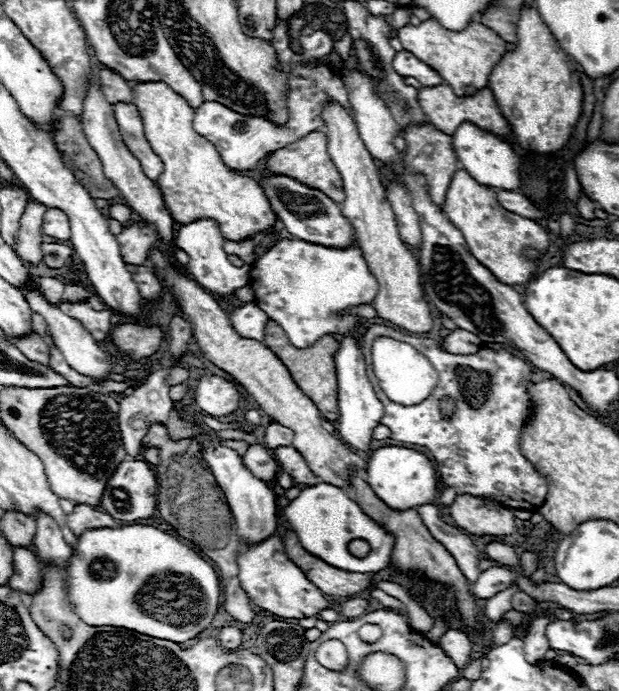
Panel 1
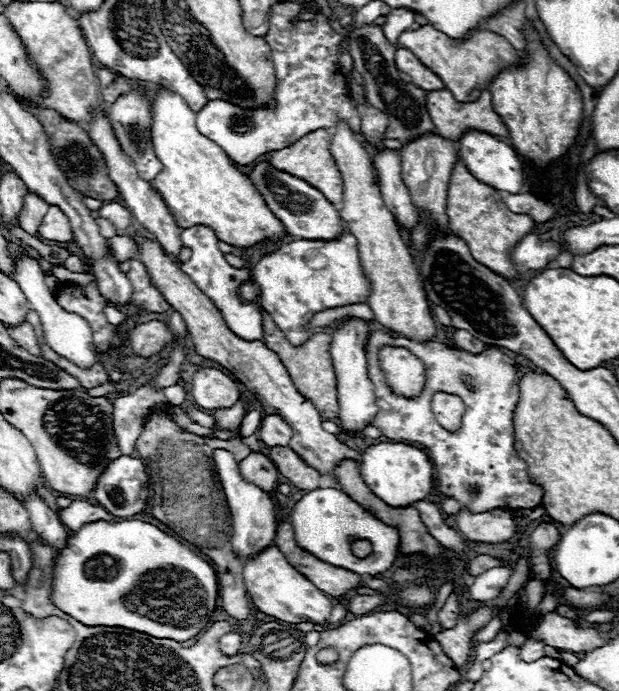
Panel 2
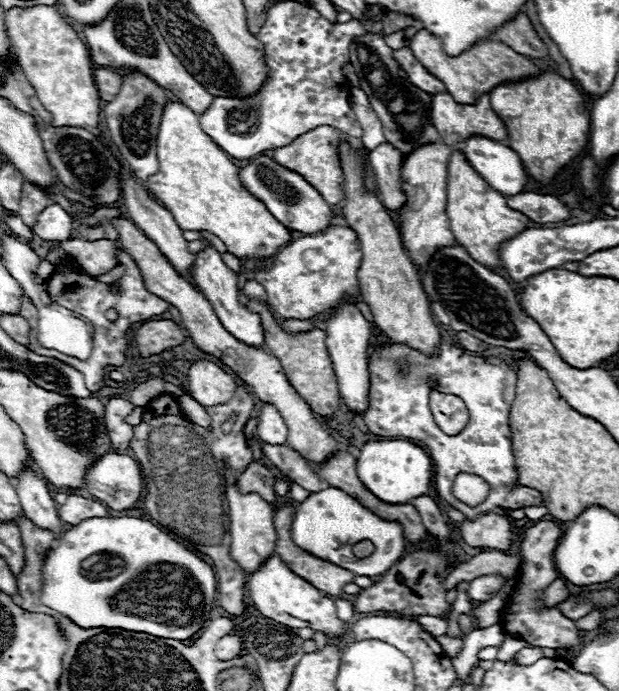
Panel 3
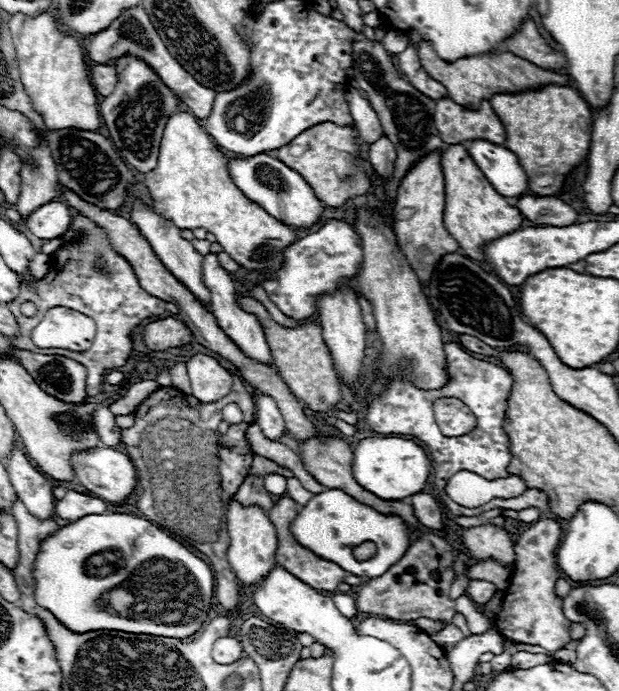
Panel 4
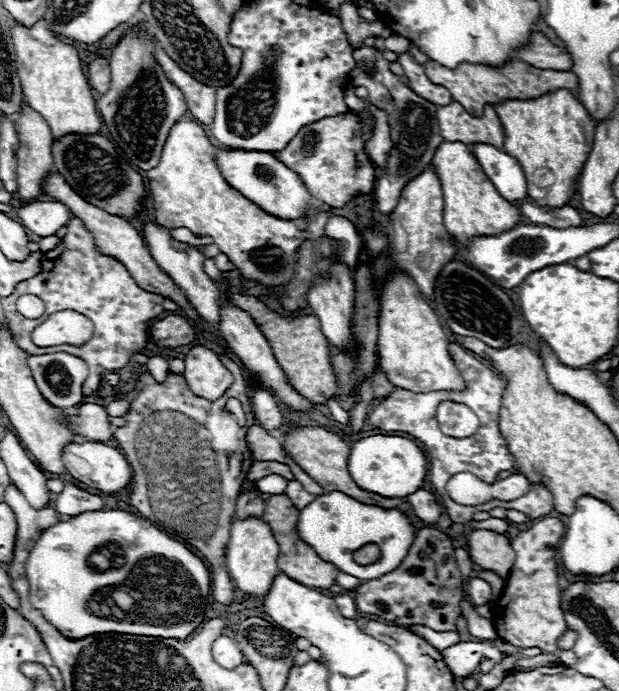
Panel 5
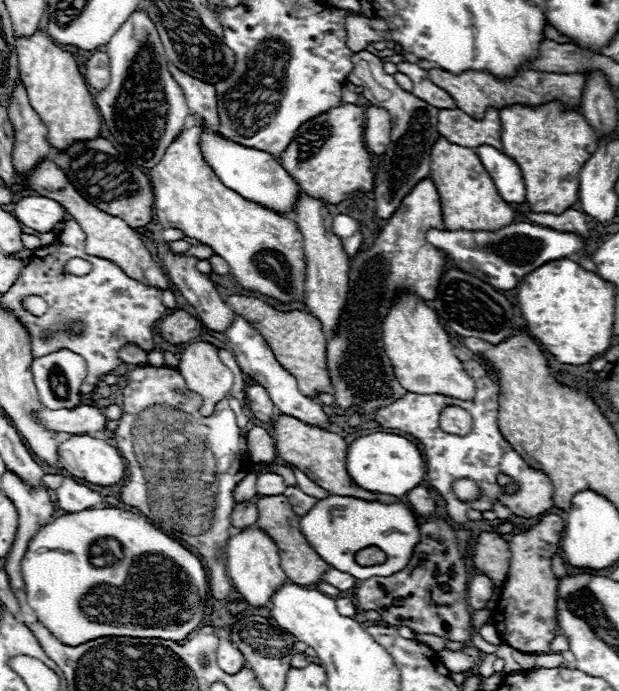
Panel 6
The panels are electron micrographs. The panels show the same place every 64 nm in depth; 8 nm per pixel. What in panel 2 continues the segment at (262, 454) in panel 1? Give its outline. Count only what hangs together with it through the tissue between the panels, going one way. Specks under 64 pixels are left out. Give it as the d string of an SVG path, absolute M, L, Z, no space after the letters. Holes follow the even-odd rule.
M250 452L240 462L240 472L244 478L248 478L248 482L260 486L266 492L272 492L278 482L278 468L264 452Z

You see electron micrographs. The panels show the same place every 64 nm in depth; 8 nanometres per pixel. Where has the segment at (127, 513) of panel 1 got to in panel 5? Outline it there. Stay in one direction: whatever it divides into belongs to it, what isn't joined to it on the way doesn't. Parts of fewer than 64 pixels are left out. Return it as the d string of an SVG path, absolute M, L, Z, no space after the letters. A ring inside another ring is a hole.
M72 442L64 448L64 466L66 470L80 482L84 482L90 488L102 490L104 494L116 494L122 492L130 480L132 480L132 468L128 464L128 460L124 458L124 454L118 448L106 446L102 442Z

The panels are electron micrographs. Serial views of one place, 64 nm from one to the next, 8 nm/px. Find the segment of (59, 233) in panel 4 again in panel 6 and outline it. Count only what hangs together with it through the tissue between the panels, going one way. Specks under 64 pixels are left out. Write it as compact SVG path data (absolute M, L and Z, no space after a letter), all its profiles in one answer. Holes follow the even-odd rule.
M26 196L14 206L14 216L20 224L44 234L52 232L60 222L68 218L62 204L44 196Z

